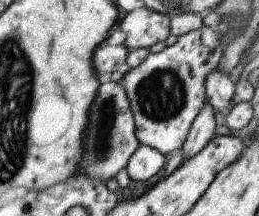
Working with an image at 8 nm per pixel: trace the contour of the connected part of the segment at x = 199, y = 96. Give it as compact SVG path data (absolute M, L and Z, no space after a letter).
M204 27L200 30L179 37L179 41L171 47L164 48L160 53L152 53L146 57L142 65L131 69L122 79L125 91L131 102L137 124L139 142L158 149L162 154L183 148L187 141L196 117L207 104L207 77L217 68L221 58L220 29Z

